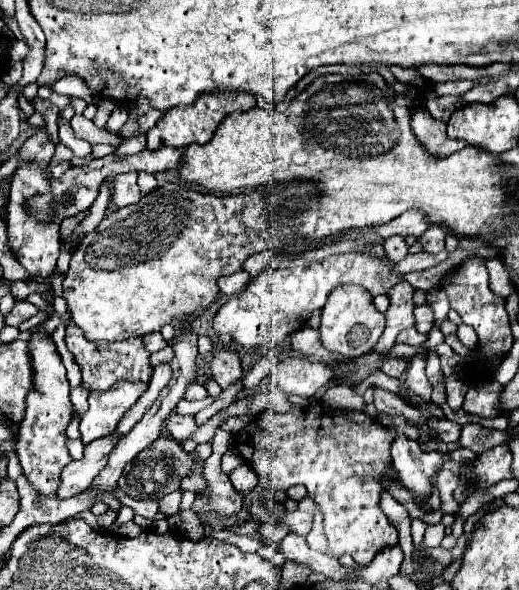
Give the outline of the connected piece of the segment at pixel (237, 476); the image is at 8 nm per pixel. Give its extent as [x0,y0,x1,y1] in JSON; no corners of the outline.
[230,464,258,492]

